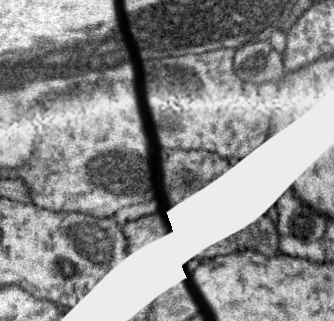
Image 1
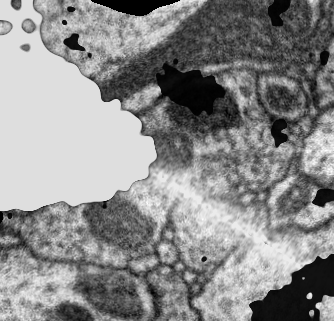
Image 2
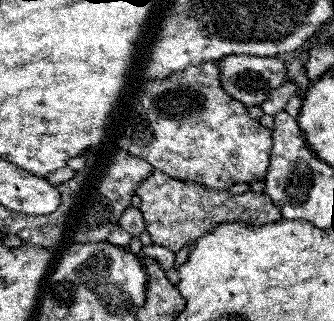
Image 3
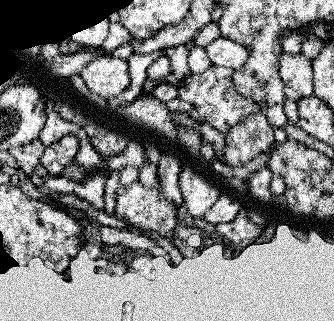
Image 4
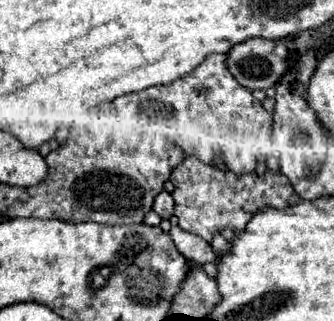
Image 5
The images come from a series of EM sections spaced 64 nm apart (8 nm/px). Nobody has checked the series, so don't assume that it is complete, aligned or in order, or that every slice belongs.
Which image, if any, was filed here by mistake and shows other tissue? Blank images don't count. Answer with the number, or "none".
4

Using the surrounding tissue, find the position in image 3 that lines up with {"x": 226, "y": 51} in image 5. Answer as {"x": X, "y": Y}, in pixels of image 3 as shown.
{"x": 208, "y": 65}

